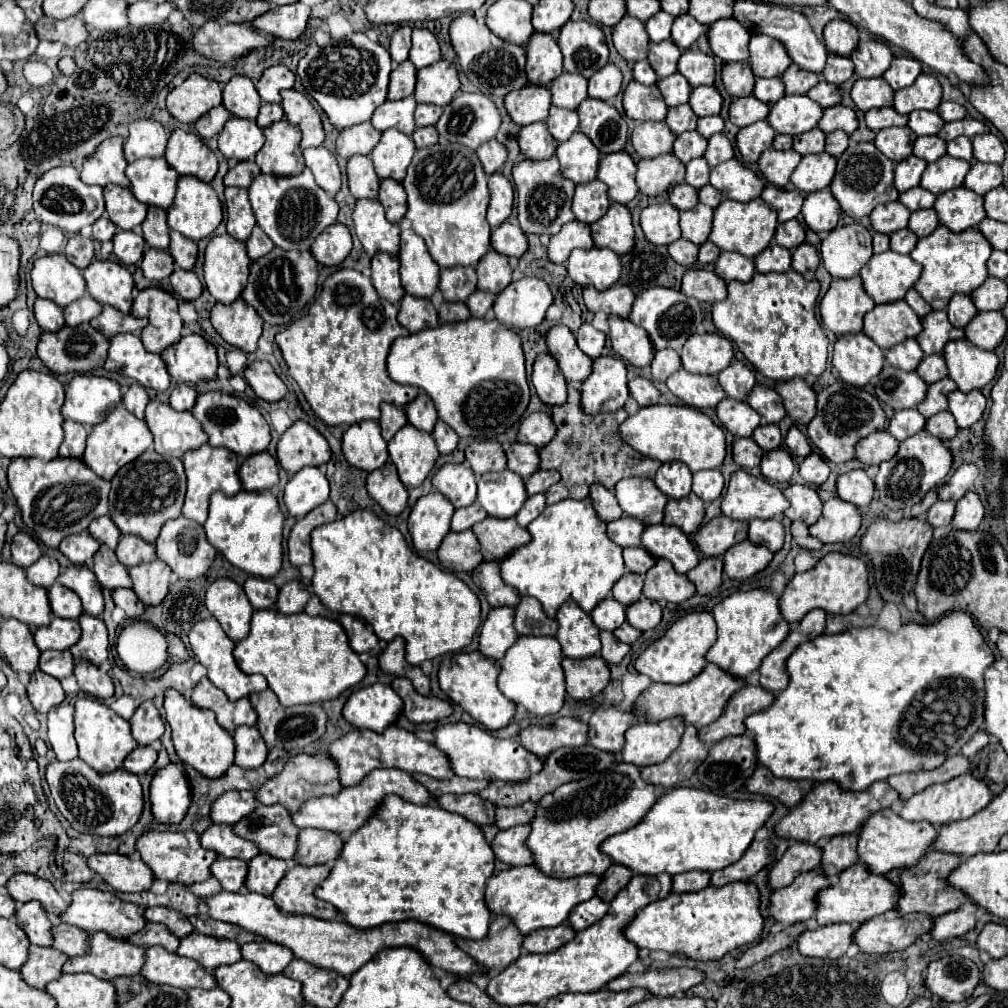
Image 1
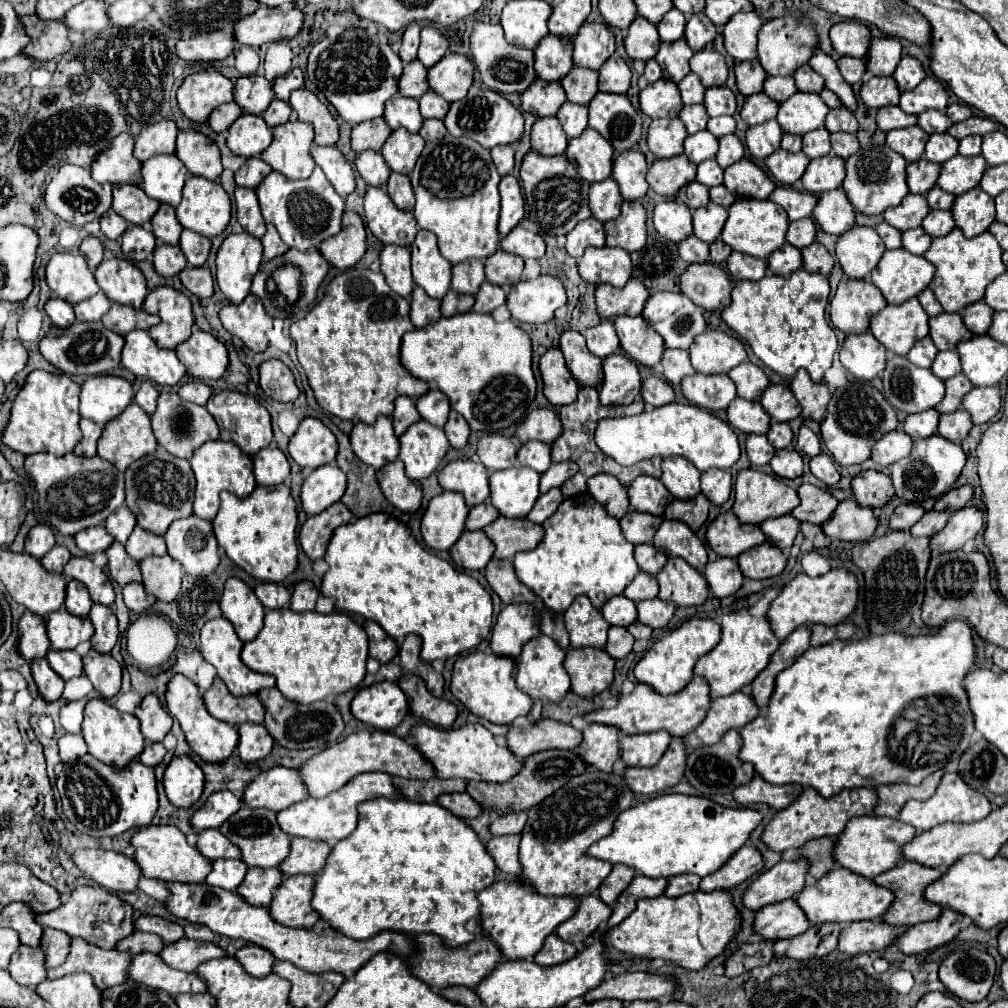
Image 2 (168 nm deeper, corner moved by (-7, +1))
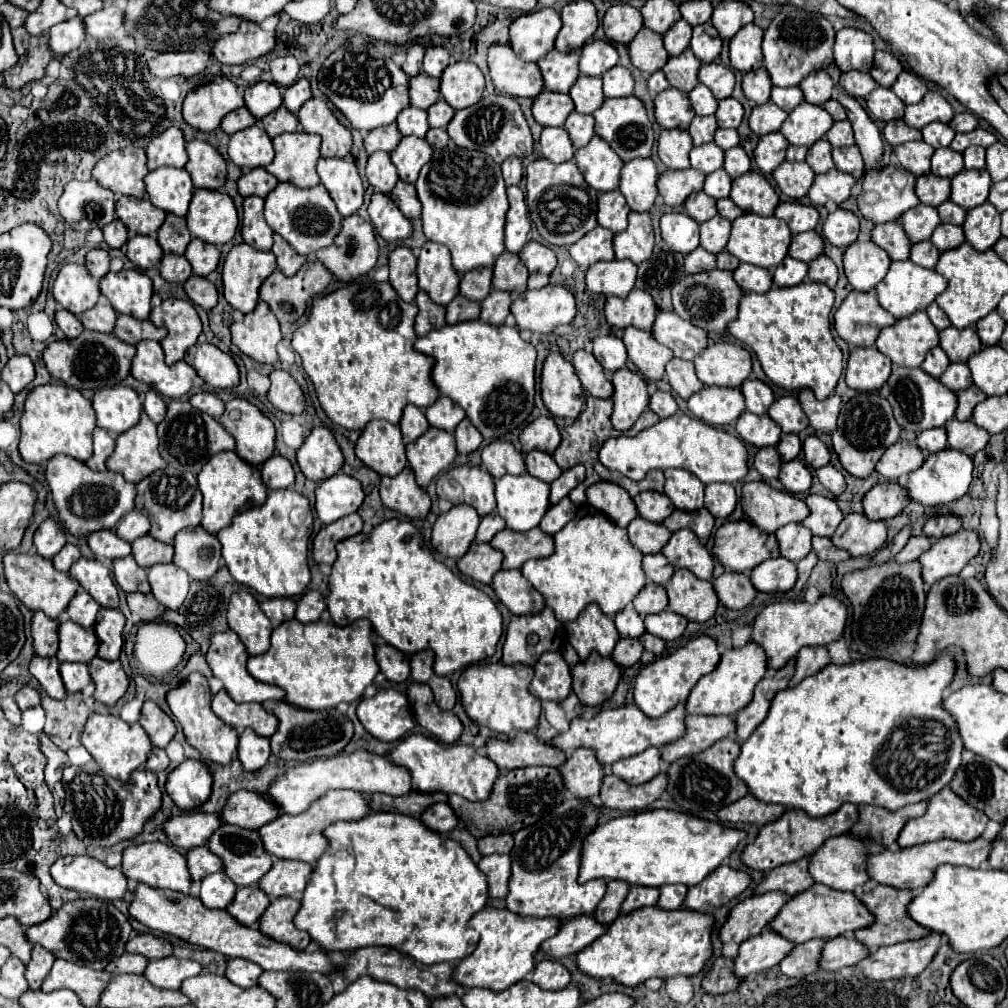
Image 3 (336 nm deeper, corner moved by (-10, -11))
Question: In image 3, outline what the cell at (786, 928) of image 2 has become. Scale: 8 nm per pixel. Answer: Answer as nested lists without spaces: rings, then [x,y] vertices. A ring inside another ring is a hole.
[[[768,928],[760,934],[760,936],[754,936],[752,940],[746,940],[740,944],[740,950],[738,950],[738,956],[734,958],[734,974],[738,978],[746,978],[754,972],[766,972],[770,970],[772,966],[780,964],[780,960],[794,948],[794,944],[788,944],[788,940],[780,940],[780,936],[776,936],[774,932],[768,932]]]

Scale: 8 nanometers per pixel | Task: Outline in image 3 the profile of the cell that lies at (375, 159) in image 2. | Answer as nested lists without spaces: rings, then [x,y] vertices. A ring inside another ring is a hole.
[[[374,152],[366,166],[366,178],[378,192],[392,192],[392,188],[398,182],[396,166],[390,160],[388,152]]]

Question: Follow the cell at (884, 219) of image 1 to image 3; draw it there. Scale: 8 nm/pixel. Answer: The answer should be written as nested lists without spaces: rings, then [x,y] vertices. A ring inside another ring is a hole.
[[[918,204],[916,208],[910,208],[908,212],[904,212],[900,222],[904,224],[904,230],[910,234],[908,238],[916,244],[922,240],[930,240],[932,232],[940,224],[940,216],[934,206]]]

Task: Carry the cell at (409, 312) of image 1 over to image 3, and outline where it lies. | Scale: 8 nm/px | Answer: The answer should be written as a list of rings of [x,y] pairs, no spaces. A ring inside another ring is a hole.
[[[418,292],[416,296],[416,304],[418,304],[418,316],[416,316],[416,334],[418,336],[424,336],[428,334],[430,330],[436,330],[436,328],[442,328],[446,326],[446,320],[444,320],[444,306],[440,304],[434,304],[426,292]]]

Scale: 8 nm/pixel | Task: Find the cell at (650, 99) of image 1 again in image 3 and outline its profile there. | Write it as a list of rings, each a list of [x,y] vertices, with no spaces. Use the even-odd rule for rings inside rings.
[[[668,88],[660,92],[654,98],[654,106],[656,106],[654,112],[656,120],[662,128],[688,128],[694,118],[688,94],[676,88]],[[674,124],[684,124],[684,126],[674,126]]]

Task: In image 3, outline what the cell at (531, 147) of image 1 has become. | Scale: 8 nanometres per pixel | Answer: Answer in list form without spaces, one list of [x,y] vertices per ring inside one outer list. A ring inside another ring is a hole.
[[[544,128],[540,146],[542,146],[544,158],[548,158],[550,162],[560,164],[574,158],[574,146],[564,128]]]

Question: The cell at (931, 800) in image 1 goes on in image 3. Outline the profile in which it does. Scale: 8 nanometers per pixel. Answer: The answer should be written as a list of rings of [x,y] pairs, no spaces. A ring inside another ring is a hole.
[[[942,788],[936,796],[932,796],[928,800],[928,810],[924,816],[910,820],[900,836],[898,836],[898,844],[900,846],[914,846],[914,844],[924,844],[924,842],[934,842],[940,838],[952,838],[952,840],[960,840],[960,842],[972,842],[976,840],[984,828],[988,824],[988,816],[976,808],[972,808],[970,804],[964,804],[964,800],[960,800],[960,796],[956,796],[950,788]]]

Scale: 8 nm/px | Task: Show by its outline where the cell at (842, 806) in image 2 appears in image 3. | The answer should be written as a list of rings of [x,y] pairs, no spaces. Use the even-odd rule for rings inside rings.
[[[844,804],[834,814],[828,814],[824,818],[816,818],[816,820],[812,820],[810,816],[804,816],[804,812],[786,810],[778,820],[762,826],[758,830],[758,836],[742,850],[740,860],[748,868],[754,868],[760,872],[768,872],[786,862],[796,862],[796,860],[808,856],[808,852],[812,852],[812,848],[816,848],[816,844],[822,844],[826,838],[844,834],[844,828],[848,828],[848,824],[852,824],[852,820],[856,820],[854,804]]]

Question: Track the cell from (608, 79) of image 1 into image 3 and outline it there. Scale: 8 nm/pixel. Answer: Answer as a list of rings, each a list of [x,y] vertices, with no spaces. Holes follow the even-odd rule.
[[[616,64],[614,68],[610,68],[608,72],[602,74],[604,80],[604,96],[608,98],[622,98],[622,96],[630,96],[634,92],[634,80],[628,68]]]

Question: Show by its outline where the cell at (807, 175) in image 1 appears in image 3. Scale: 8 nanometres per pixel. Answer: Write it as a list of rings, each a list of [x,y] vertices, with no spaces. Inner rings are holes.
[[[832,168],[832,170],[816,176],[808,196],[810,196],[814,206],[824,206],[828,200],[842,204],[850,196],[854,182],[856,180],[854,180],[852,174],[840,172],[838,168]]]

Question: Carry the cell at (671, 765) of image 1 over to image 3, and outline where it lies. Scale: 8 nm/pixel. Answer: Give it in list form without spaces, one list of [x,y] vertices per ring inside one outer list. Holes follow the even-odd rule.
[[[664,772],[652,778],[648,784],[640,786],[628,786],[614,774],[606,774],[600,786],[600,800],[606,808],[638,812],[646,810],[648,804],[652,804],[662,792],[664,792]]]

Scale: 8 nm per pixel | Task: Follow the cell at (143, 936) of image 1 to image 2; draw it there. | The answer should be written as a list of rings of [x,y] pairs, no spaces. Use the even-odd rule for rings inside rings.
[[[133,932],[131,936],[127,936],[125,940],[121,940],[117,944],[117,950],[121,952],[129,952],[129,954],[139,954],[139,952],[153,952],[159,954],[163,950],[163,940],[157,934],[149,934],[149,932]]]

